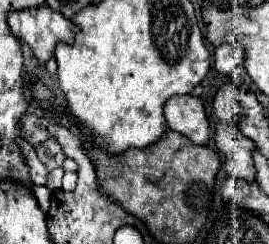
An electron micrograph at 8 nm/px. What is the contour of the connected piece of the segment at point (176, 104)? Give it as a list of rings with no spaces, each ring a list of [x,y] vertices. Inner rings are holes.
[[[193,95],[169,97],[163,107],[167,127],[183,133],[195,145],[205,145],[209,141],[209,123],[203,109],[203,101]]]

